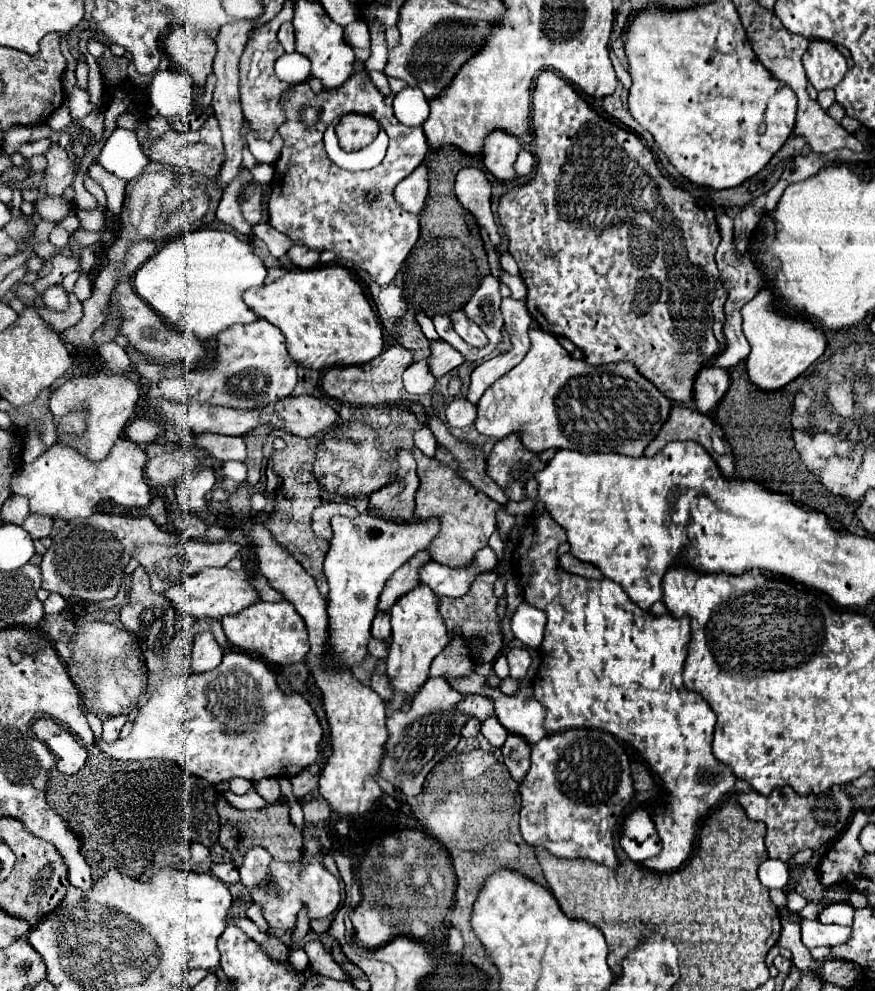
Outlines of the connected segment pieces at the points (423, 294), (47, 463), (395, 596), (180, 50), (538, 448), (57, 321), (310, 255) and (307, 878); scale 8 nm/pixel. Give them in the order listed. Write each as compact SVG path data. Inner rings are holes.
M443 148L439 152L427 152L425 164L429 168L429 194L425 200L425 208L419 214L421 222L421 236L411 250L411 256L407 256L403 272L405 278L405 302L407 312L401 316L389 338L411 350L413 360L419 362L429 356L429 340L423 338L423 332L419 330L419 324L415 316L419 312L423 314L451 314L455 310L461 310L471 294L479 288L481 280L489 276L489 262L483 248L483 240L479 236L479 226L475 218L457 202L455 198L455 176L461 168L467 166L481 166L477 158L465 156L455 148Z
M119 438L111 454L103 462L91 462L63 442L55 442L41 458L31 464L23 464L11 480L13 494L29 498L29 510L33 514L49 518L87 518L97 510L97 504L109 500L125 508L143 508L149 504L149 486L145 478L147 456L137 446Z
M419 550L417 554L413 554L385 584L381 596L379 596L379 604L377 610L381 612L389 612L391 606L403 596L407 594L411 588L415 588L419 584L417 580L417 568L423 566L423 562L429 560L429 552L427 550Z
M187 28L171 30L165 36L163 46L163 50L187 70L193 84L197 88L205 88L207 76L211 74L213 56L217 52L211 36L203 36L203 32L187 32Z
M529 328L531 348L527 356L505 376L485 391L477 402L477 432L501 440L509 434L517 434L523 446L535 454L549 448L567 448L577 452L617 452L633 458L643 456L643 450L659 434L659 428L671 412L671 402L665 398L647 378L643 378L631 362L615 362L603 366L591 366L583 360L571 358L557 342L553 334L539 328Z
M69 294L69 308L63 312L55 312L49 308L41 310L41 320L45 324L51 324L51 328L55 332L63 332L65 328L77 324L83 318L83 306L81 302L75 298L75 294Z
M293 244L287 254L289 254L289 258L291 258L291 262L295 266L299 266L299 268L313 268L313 266L317 266L321 252L315 252L315 250L311 250L311 248L303 246L303 244Z
M315 856L311 862L303 864L303 858L295 864L283 864L283 862L271 862L271 874L273 874L273 882L275 888L281 892L279 896L275 896L273 892L265 892L265 890L251 890L255 904L259 904L265 912L265 918L271 926L271 930L283 930L283 932L293 932L295 924L297 924L297 914L299 910L305 906L307 914L311 918L319 918L319 916L329 916L333 914L339 904L341 904L341 886L339 880L327 872L321 864L321 856Z

